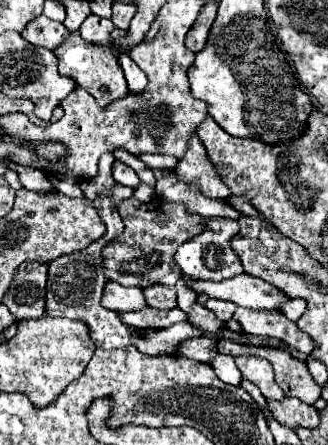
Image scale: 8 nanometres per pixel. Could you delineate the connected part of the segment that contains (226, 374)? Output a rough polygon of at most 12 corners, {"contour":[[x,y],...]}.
{"contour":[[230,355],[210,361],[214,373],[230,385],[240,385],[242,375]]}

